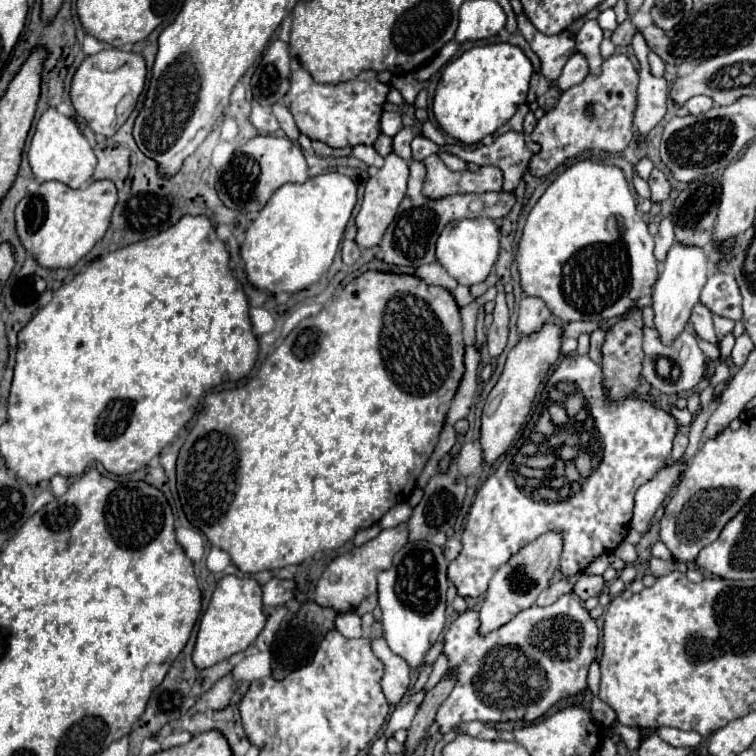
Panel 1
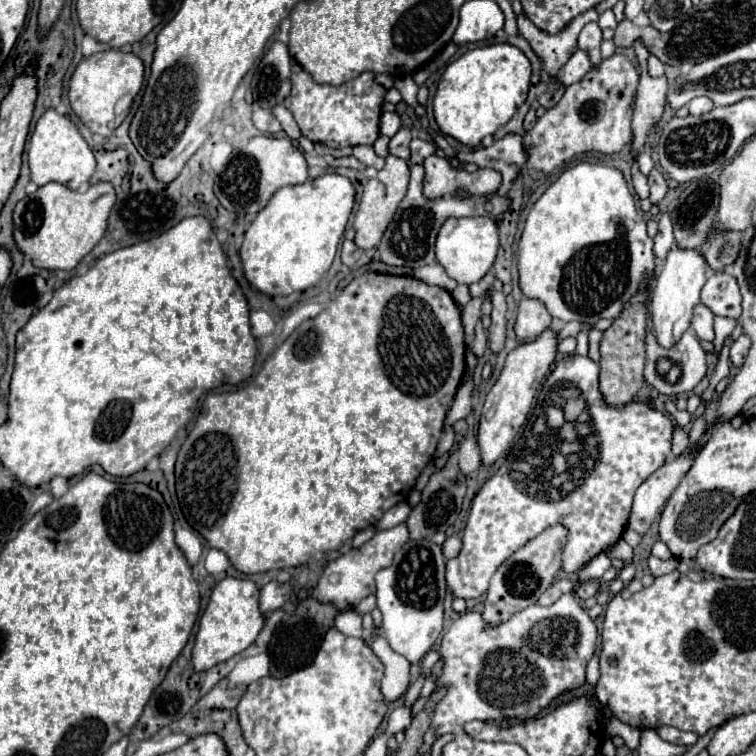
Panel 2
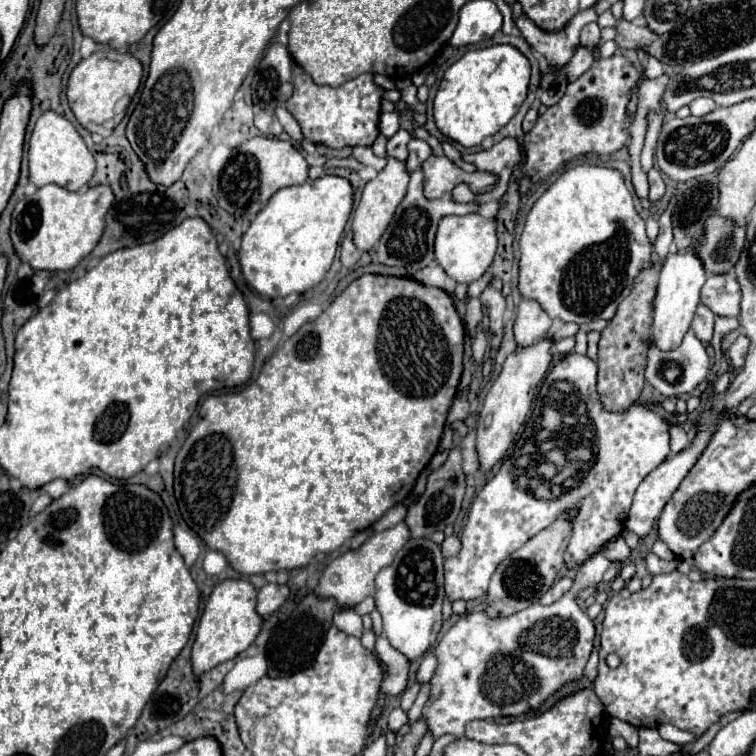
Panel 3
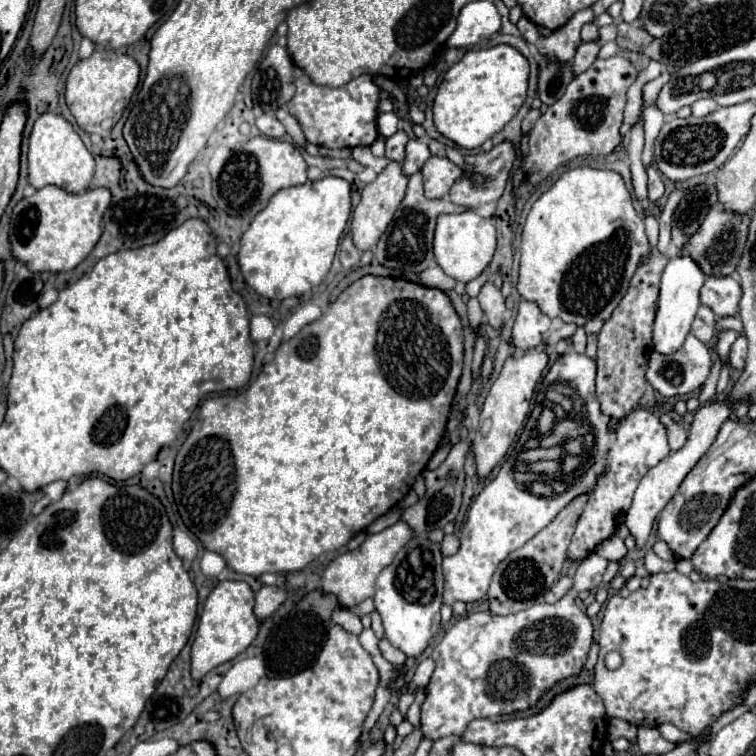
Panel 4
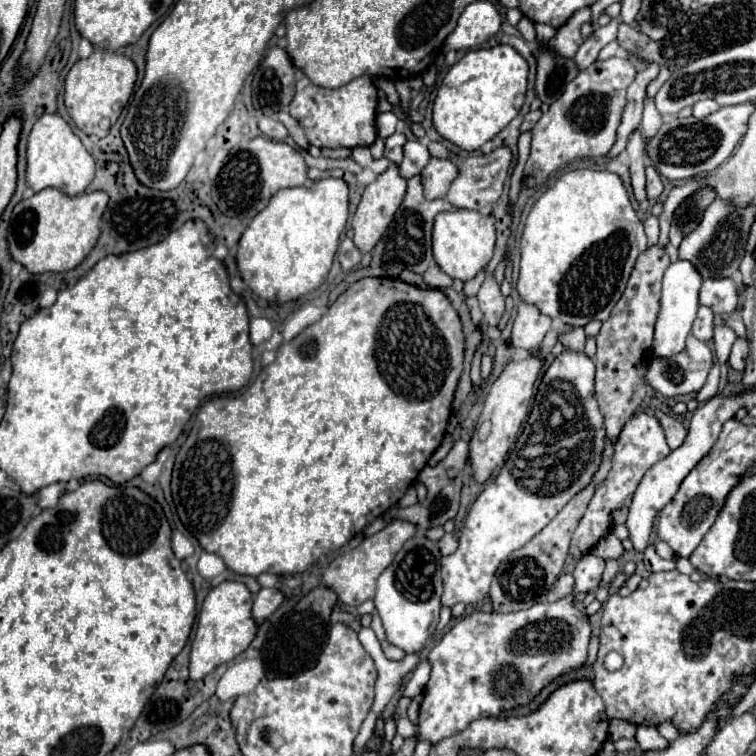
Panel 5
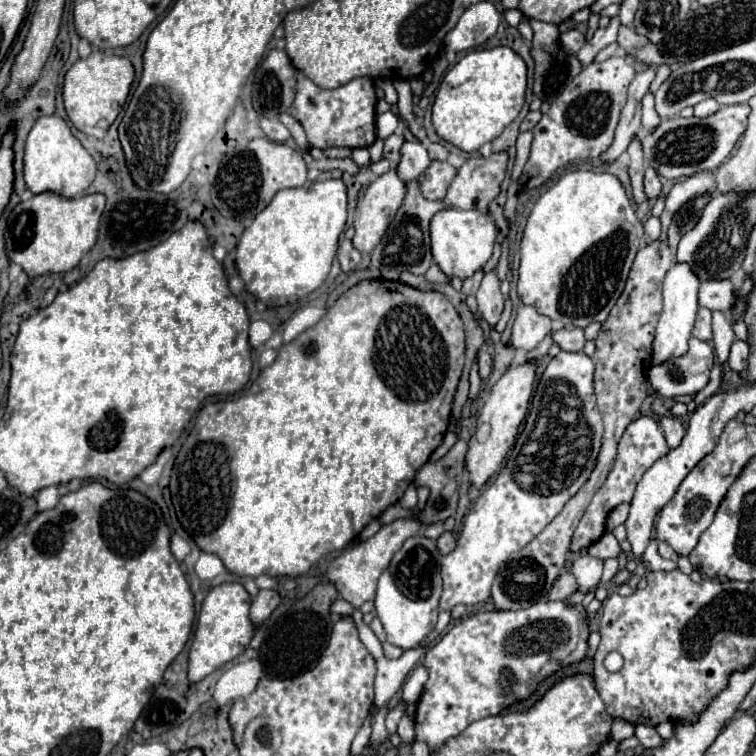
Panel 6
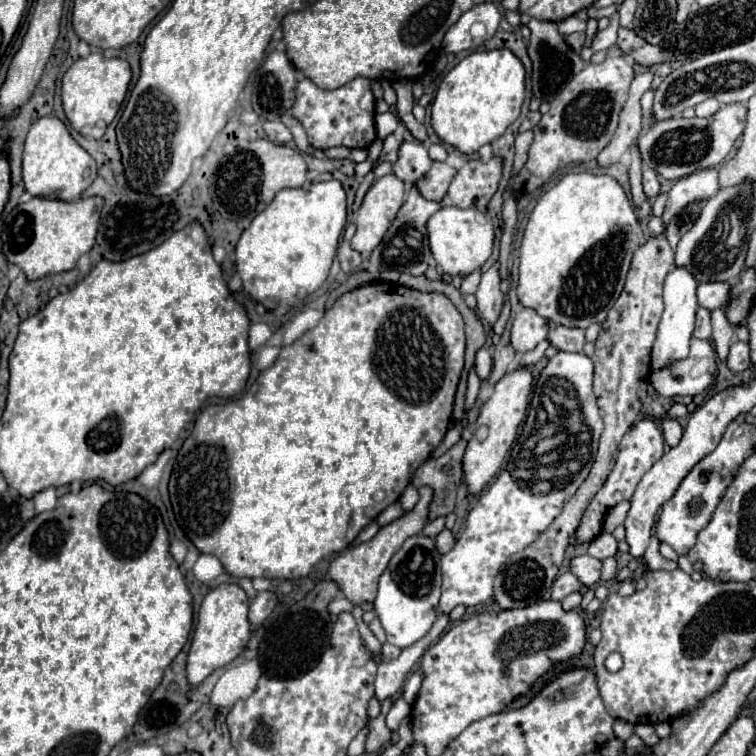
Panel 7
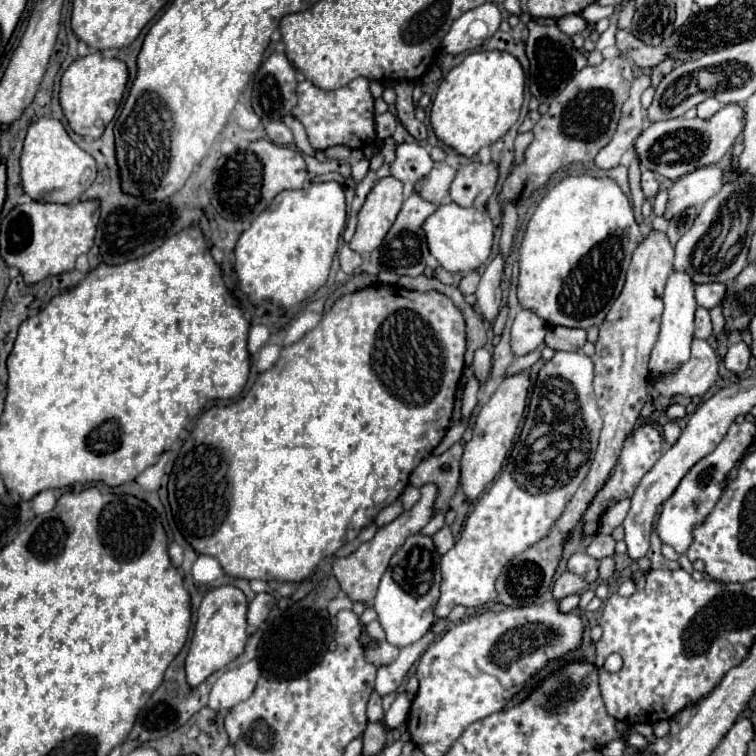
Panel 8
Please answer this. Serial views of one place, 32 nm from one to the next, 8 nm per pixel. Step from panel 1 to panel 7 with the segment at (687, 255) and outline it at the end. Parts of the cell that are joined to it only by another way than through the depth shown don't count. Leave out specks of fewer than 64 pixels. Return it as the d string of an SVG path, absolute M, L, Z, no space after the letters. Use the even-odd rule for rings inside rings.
M674 268L664 282L664 314L658 326L658 336L652 348L652 360L650 360L650 368L652 370L660 370L666 368L678 360L688 358L690 352L690 338L694 332L694 316L698 310L696 304L696 286L698 282L692 280L692 274L686 268Z

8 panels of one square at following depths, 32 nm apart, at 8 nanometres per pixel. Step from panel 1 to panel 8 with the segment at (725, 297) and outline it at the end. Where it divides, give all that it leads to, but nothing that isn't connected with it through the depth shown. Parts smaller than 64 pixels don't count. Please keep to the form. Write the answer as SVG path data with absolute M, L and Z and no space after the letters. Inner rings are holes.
M712 282L712 284L700 284L700 286L696 286L696 292L694 292L696 304L710 310L710 308L714 308L714 306L720 304L720 300L724 298L724 292L726 292L724 284L716 284L716 282Z

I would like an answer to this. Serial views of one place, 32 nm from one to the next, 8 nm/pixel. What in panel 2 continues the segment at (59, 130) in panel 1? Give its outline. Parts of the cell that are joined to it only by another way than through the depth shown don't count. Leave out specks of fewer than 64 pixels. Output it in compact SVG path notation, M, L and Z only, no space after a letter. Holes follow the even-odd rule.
M52 108L46 110L36 122L34 134L30 138L28 162L30 162L30 174L32 174L34 184L44 186L48 182L58 182L58 184L68 186L70 190L78 190L82 184L88 184L96 168L94 154L88 148L86 140L76 130L76 126L66 116L58 114Z

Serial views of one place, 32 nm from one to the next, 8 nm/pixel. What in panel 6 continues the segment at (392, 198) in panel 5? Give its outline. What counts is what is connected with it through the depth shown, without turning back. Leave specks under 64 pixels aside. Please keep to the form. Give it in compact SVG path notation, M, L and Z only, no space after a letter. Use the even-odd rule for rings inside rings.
M390 170L388 174L376 178L364 192L362 200L358 202L358 208L354 212L354 228L356 228L356 234L352 238L352 244L356 250L360 250L362 254L370 254L376 244L382 240L388 224L394 220L402 200L404 200L404 194L406 194L406 184L396 176L394 170Z

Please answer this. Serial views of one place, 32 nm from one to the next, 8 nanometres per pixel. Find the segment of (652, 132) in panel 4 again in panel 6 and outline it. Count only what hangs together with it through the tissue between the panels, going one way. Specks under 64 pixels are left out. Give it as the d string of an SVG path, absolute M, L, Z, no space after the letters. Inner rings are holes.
M646 92L642 98L642 126L644 132L652 132L652 128L656 128L656 124L660 124L660 118L656 116L654 110L654 94Z

